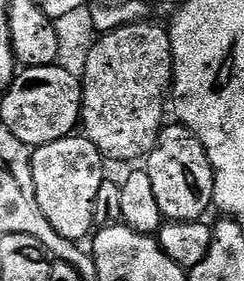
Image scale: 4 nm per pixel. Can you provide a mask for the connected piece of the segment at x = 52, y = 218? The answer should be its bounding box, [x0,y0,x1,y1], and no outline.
[30,136,104,243]

